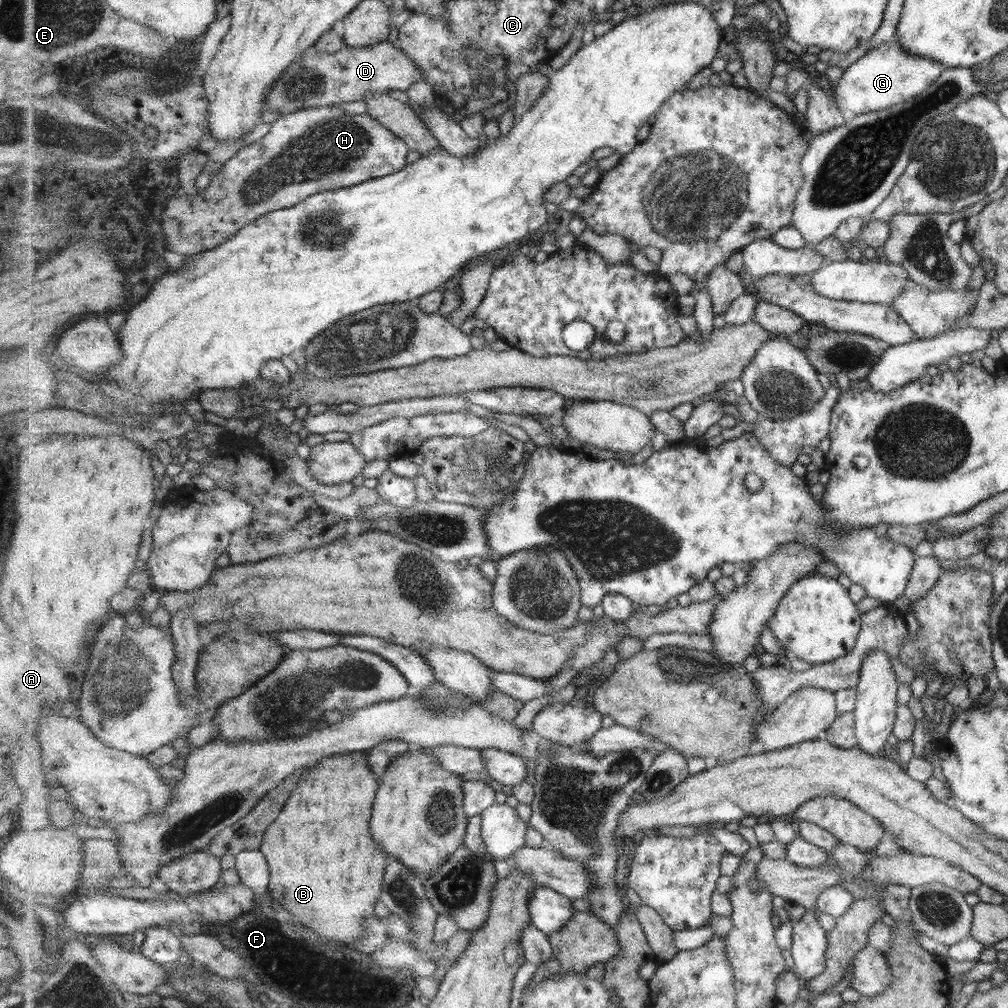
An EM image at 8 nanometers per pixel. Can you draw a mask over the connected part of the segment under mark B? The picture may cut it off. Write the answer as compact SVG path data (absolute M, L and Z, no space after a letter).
M369 749L365 751L343 752L342 754L335 754L329 758L324 758L321 762L311 767L300 780L301 784L298 782L298 788L295 789L295 792L292 792L289 802L285 805L285 809L283 809L279 818L266 830L260 848L267 857L270 866L270 885L268 886L268 892L272 898L277 900L285 910L301 918L300 922L305 924L307 928L311 928L317 934L327 936L327 938L331 938L335 942L342 942L347 946L353 944L353 942L362 940L363 934L365 934L365 924L363 922L365 922L370 914L376 912L376 902L382 896L386 866L389 859L388 853L382 849L382 846L378 842L375 842L374 836L369 830L371 812L374 810L375 798L380 787L379 776L371 770L370 760L368 759L369 755Z

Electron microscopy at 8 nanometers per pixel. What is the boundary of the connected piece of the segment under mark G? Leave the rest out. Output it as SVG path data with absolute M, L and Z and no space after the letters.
M892 37L843 69L841 78L834 83L835 104L849 116L890 108L919 95L919 92L935 83L942 70L935 60L903 52Z

